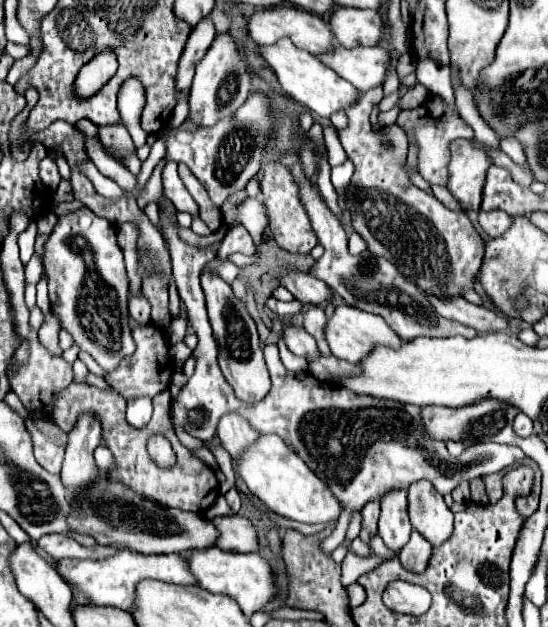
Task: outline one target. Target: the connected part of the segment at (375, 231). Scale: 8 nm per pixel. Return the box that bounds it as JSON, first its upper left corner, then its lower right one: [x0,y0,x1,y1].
[337,85,483,295]

